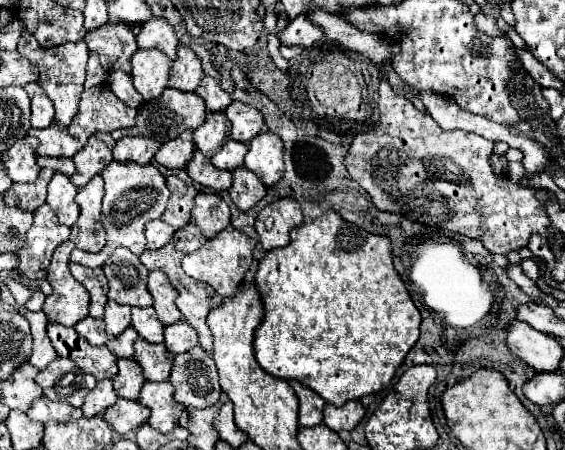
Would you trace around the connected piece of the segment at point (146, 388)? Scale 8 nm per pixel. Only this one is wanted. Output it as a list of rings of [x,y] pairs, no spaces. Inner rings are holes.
[[[145,381],[139,393],[139,401],[151,409],[149,425],[161,433],[171,433],[177,427],[177,421],[185,409],[173,399],[173,387],[169,381]]]

